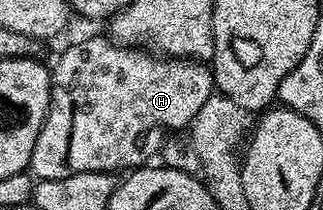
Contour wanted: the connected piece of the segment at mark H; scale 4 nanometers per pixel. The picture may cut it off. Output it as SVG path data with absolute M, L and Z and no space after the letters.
M108 36L84 38L66 47L50 69L50 108L34 144L30 167L31 173L40 180L65 178L78 172L121 172L139 168L161 153L166 135L156 129L161 126L164 130L183 131L214 93L211 69L203 61L157 56L144 48L122 46Z

